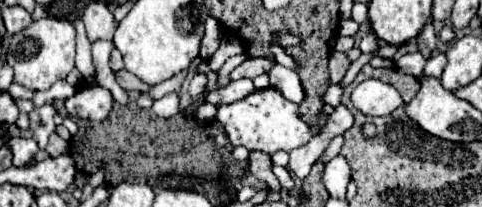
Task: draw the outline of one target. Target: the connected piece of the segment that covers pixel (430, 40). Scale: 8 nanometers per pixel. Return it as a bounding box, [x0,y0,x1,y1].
[415,23,437,59]

